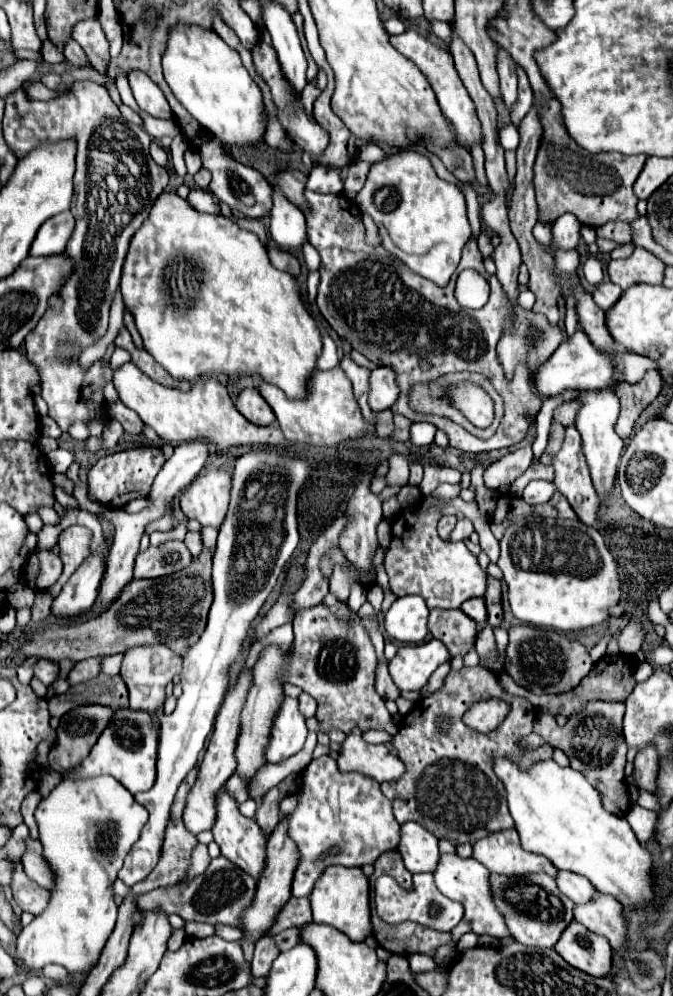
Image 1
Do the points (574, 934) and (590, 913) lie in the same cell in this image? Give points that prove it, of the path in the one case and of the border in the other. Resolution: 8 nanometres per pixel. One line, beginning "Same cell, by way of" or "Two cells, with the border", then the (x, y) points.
Two cells, with the border (574, 920), (578, 921), (579, 923), (582, 923), (585, 927), (587, 927), (589, 931), (597, 932), (599, 935), (604, 935), (609, 940), (612, 950)

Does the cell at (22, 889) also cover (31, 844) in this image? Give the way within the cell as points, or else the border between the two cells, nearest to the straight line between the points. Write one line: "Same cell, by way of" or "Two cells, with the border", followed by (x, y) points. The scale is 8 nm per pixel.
Two cells, with the border (20, 860), (23, 869), (25, 870), (25, 873), (33, 881), (35, 881), (37, 885), (40, 885), (41, 887), (50, 890)

